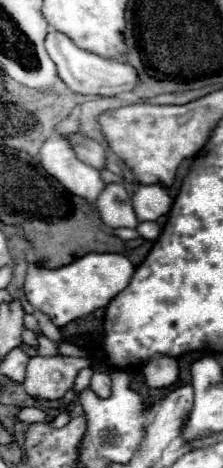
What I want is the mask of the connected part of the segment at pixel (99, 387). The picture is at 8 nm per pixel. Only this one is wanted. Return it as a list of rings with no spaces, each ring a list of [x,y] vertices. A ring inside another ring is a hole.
[[[94,371],[90,387],[92,387],[100,397],[108,397],[108,393],[110,393],[110,375],[108,375],[106,371]]]

